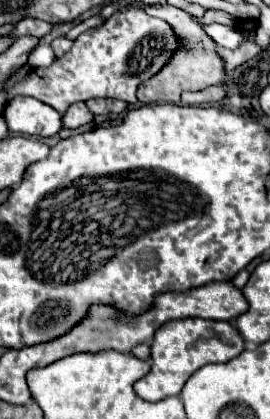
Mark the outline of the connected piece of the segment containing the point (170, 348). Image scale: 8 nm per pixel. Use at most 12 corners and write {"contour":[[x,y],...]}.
{"contour":[[228,321],[162,325],[152,369],[134,391],[148,401],[178,395],[208,363],[244,351]]}

